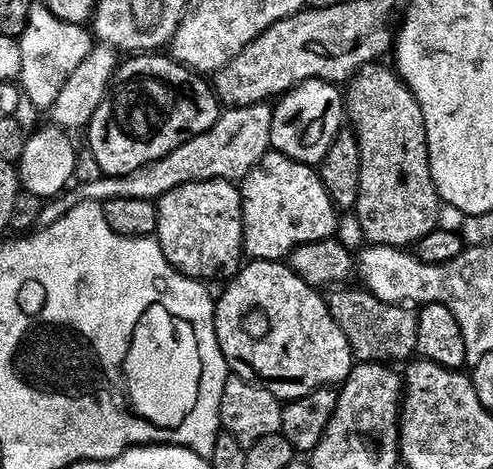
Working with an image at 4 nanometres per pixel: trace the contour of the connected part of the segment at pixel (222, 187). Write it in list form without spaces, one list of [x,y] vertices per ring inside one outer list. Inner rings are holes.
[[[207,180],[183,184],[174,188],[156,202],[157,231],[155,238],[159,243],[203,243],[203,229],[219,229],[219,219],[235,219],[235,209],[241,204],[240,188],[225,180]]]

